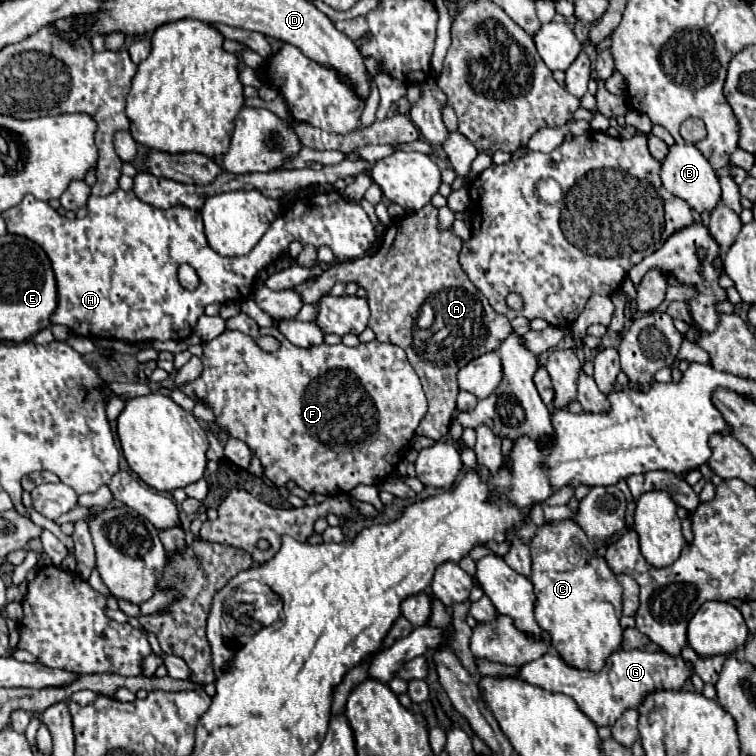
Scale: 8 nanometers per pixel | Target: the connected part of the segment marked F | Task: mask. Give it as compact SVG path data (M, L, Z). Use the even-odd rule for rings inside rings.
M262 328L262 334L272 334L280 342L280 350L276 350L272 354L262 352L250 336L246 336L242 332L236 332L236 330L226 330L218 338L206 342L204 344L204 354L202 354L202 366L204 366L202 374L196 380L192 380L192 382L182 384L180 390L186 392L192 400L204 402L206 406L210 406L212 412L214 412L214 416L216 416L216 420L214 420L216 426L224 428L228 432L228 436L246 442L248 448L252 450L252 454L256 454L258 460L262 462L262 468L264 468L266 478L270 482L274 482L276 486L286 486L288 480L294 480L300 488L304 488L310 494L336 496L336 494L348 494L358 484L378 486L384 478L388 478L396 470L398 462L410 450L410 440L414 438L414 430L418 428L420 420L424 418L426 406L428 406L426 404L424 390L422 390L422 384L420 384L420 378L416 376L414 368L410 366L410 362L406 358L406 352L402 348L390 344L390 342L380 342L380 340L372 340L368 344L362 344L360 342L356 348L348 348L344 344L336 344L336 346L322 344L322 346L316 346L316 348L298 348L298 346L290 344L278 332L278 328Z

